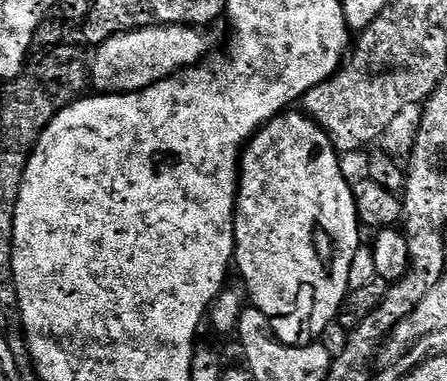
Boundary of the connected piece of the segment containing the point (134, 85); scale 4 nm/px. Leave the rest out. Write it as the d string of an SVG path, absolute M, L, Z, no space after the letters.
M186 24L120 32L95 49L96 57L90 60L91 87L100 94L119 94L141 92L143 88L168 80L186 68L193 68L209 55L208 40L204 34L201 29L189 28Z

